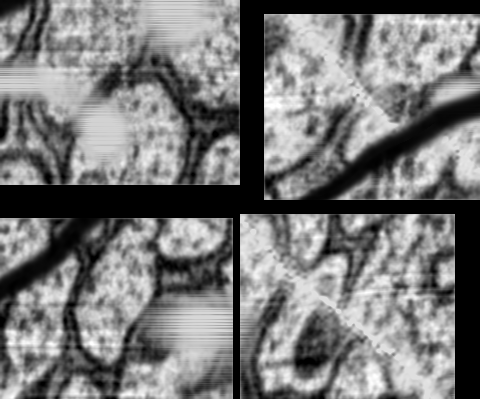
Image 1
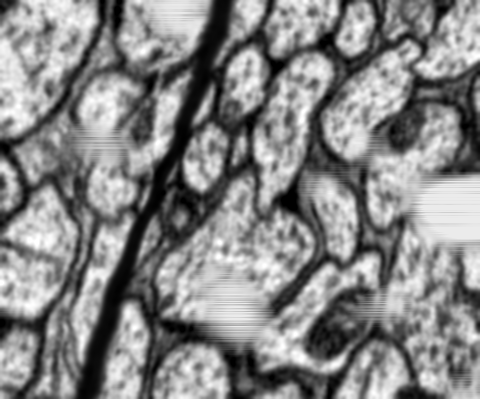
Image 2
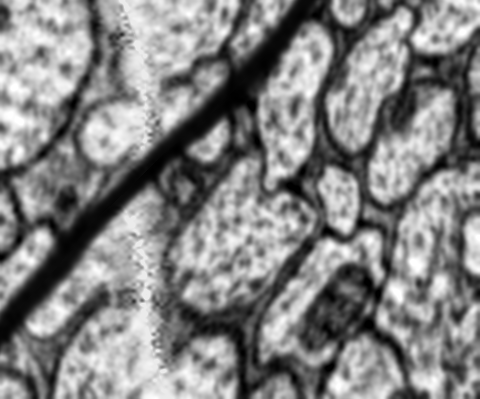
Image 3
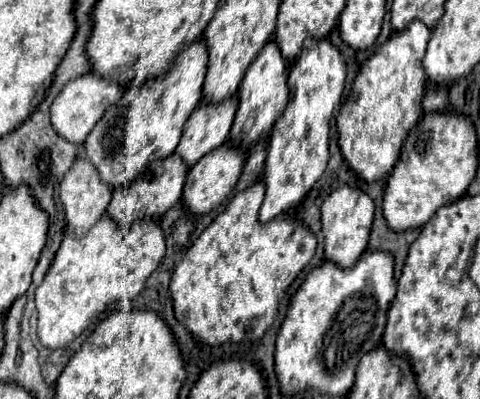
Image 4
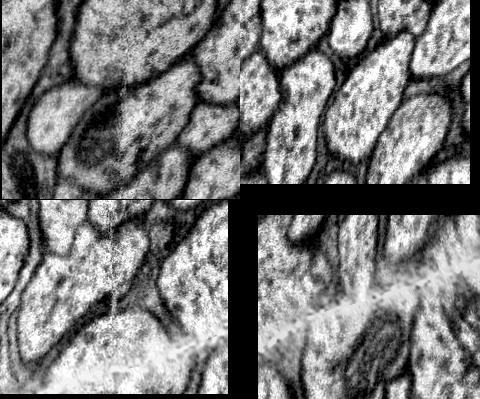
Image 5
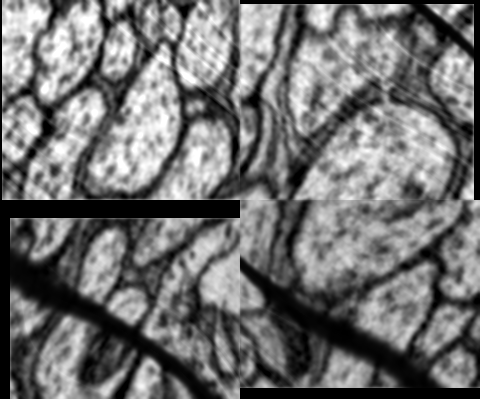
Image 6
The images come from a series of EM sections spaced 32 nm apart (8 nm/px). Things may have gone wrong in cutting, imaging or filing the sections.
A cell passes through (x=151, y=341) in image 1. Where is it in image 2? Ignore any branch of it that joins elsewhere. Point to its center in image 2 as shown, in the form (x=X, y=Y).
(x=414, y=148)

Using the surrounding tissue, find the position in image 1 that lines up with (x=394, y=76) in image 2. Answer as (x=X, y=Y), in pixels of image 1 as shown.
(x=135, y=258)

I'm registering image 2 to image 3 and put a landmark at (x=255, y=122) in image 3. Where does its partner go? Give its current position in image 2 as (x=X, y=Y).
(x=250, y=142)

